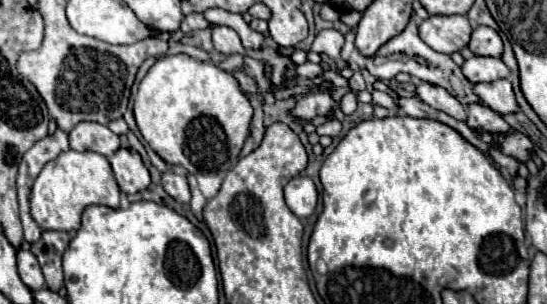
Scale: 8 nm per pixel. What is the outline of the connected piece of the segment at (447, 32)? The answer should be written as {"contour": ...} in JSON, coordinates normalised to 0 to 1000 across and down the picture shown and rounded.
{"contour":[[[784,53],[766,79],[770,132],[799,171],[828,178],[857,145],[861,79],[854,53]]]}

